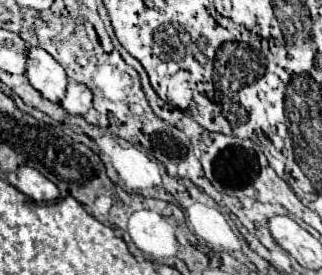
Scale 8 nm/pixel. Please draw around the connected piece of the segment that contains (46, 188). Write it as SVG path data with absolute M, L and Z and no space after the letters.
M21 167L17 171L17 189L31 197L33 201L55 201L59 199L59 189L53 185L45 175L41 175L37 169L31 167Z

